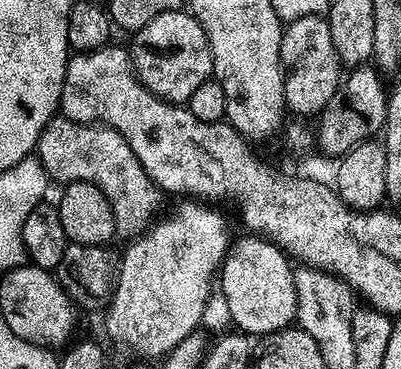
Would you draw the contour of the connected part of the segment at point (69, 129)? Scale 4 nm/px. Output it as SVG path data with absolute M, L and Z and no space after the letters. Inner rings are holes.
M55 117L43 129L35 148L35 155L44 165L50 180L57 182L58 179L58 184L78 183L80 179L87 179L96 185L103 193L103 197L107 197L107 201L111 205L111 213L115 213L117 235L125 238L125 241L132 241L138 235L145 234L154 220L158 218L157 210L161 207L163 192L157 186L157 182L147 173L147 169L143 169L139 157L135 157L135 153L131 153L131 145L127 145L127 141L123 141L123 137L115 129L76 123L64 117Z

